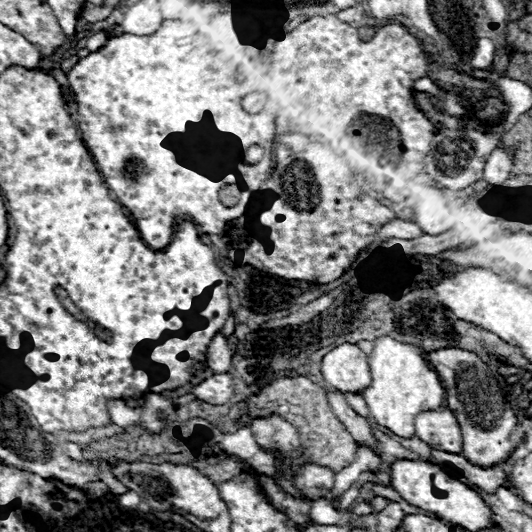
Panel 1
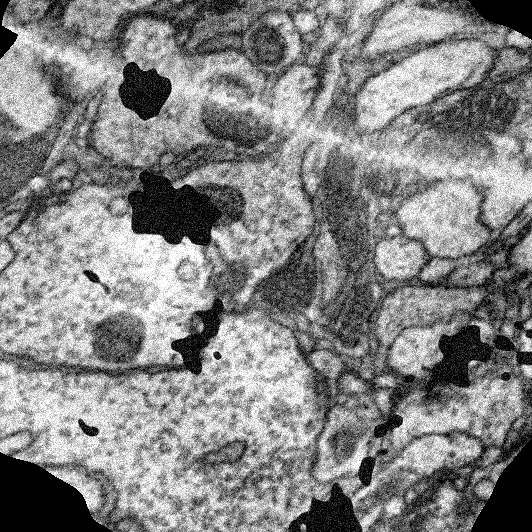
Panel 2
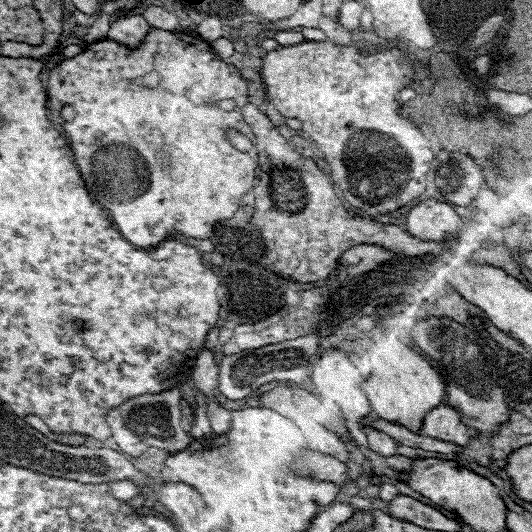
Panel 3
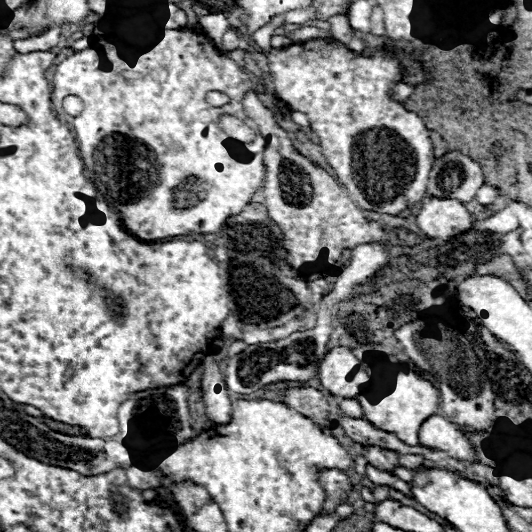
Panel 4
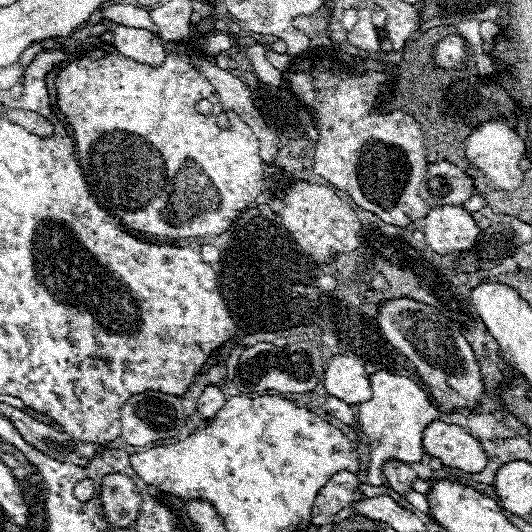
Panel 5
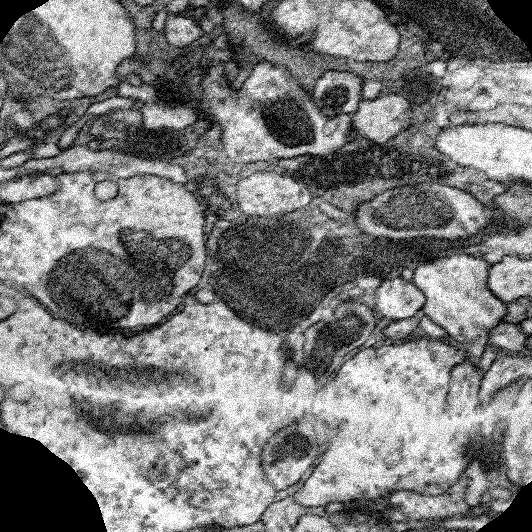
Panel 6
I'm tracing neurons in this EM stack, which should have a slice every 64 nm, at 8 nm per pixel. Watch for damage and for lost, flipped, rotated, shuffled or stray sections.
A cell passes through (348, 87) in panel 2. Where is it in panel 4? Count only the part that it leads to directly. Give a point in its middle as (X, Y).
(504, 268)

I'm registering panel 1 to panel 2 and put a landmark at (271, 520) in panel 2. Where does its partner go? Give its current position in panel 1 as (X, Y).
(57, 396)

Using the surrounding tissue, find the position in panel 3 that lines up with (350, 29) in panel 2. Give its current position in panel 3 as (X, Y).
(519, 220)

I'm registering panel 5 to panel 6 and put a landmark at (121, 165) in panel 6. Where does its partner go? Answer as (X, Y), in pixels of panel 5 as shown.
(229, 100)

